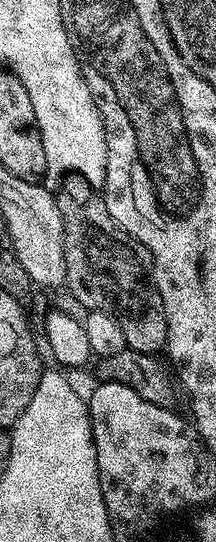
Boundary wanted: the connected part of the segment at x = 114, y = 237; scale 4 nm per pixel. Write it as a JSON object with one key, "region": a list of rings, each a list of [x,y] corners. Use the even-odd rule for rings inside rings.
{"region":[[[71,173],[63,176],[59,180],[60,188],[55,188],[56,204],[58,205],[58,213],[62,213],[62,225],[64,226],[64,256],[66,257],[66,277],[64,282],[67,290],[72,290],[72,295],[78,302],[84,306],[85,312],[101,311],[110,317],[114,317],[114,321],[118,321],[118,329],[122,329],[122,337],[124,338],[124,346],[129,351],[141,351],[147,355],[156,355],[165,350],[168,342],[168,326],[166,325],[166,313],[162,305],[162,297],[158,293],[158,289],[154,285],[152,277],[152,255],[146,249],[146,245],[142,245],[134,237],[130,237],[130,233],[126,233],[116,224],[114,217],[110,217],[110,213],[104,204],[104,196],[97,188],[90,185],[90,181],[83,179],[81,175],[73,175]]]}

